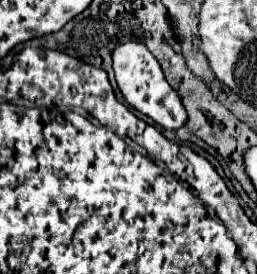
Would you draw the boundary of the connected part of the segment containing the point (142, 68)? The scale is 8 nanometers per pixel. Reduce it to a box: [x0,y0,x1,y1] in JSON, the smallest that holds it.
[112,41,187,129]

